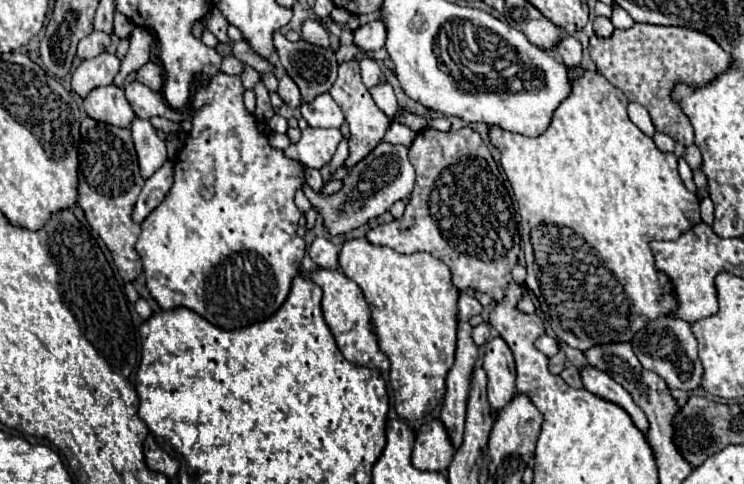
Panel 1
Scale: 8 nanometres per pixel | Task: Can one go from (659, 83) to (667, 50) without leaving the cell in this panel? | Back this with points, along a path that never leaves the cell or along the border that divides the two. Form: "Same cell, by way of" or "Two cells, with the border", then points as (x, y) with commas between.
Same cell, by way of (673, 67)

